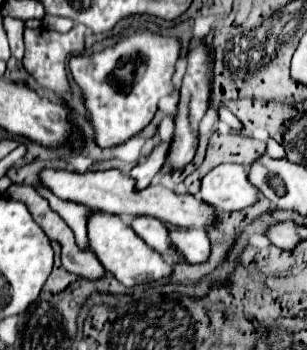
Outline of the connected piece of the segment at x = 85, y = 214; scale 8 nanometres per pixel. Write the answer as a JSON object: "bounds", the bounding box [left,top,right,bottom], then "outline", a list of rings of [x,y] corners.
{"bounds":[38,188,94,250],"outline":[[[40,188],[38,192],[50,202],[50,208],[56,210],[66,220],[66,224],[72,228],[72,232],[76,236],[78,248],[80,250],[88,250],[90,248],[90,242],[88,242],[88,218],[90,218],[90,214],[94,210],[90,210],[90,208],[86,208],[82,204],[74,204],[74,202],[60,200],[48,188]]]}

